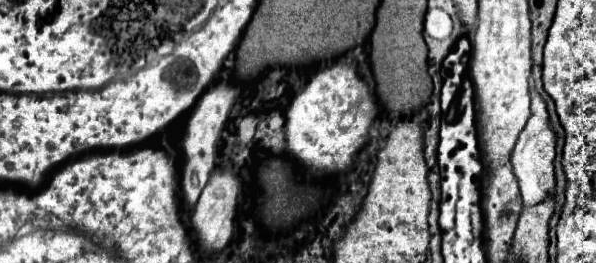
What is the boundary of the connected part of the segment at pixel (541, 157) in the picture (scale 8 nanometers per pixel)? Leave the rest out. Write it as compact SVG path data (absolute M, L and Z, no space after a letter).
M530 81L530 97L532 97L532 115L522 129L514 149L512 149L512 167L514 175L520 183L520 193L524 205L534 205L536 201L542 201L554 191L554 151L556 151L556 133L550 125L550 115L546 109L544 99L536 93L532 81Z

